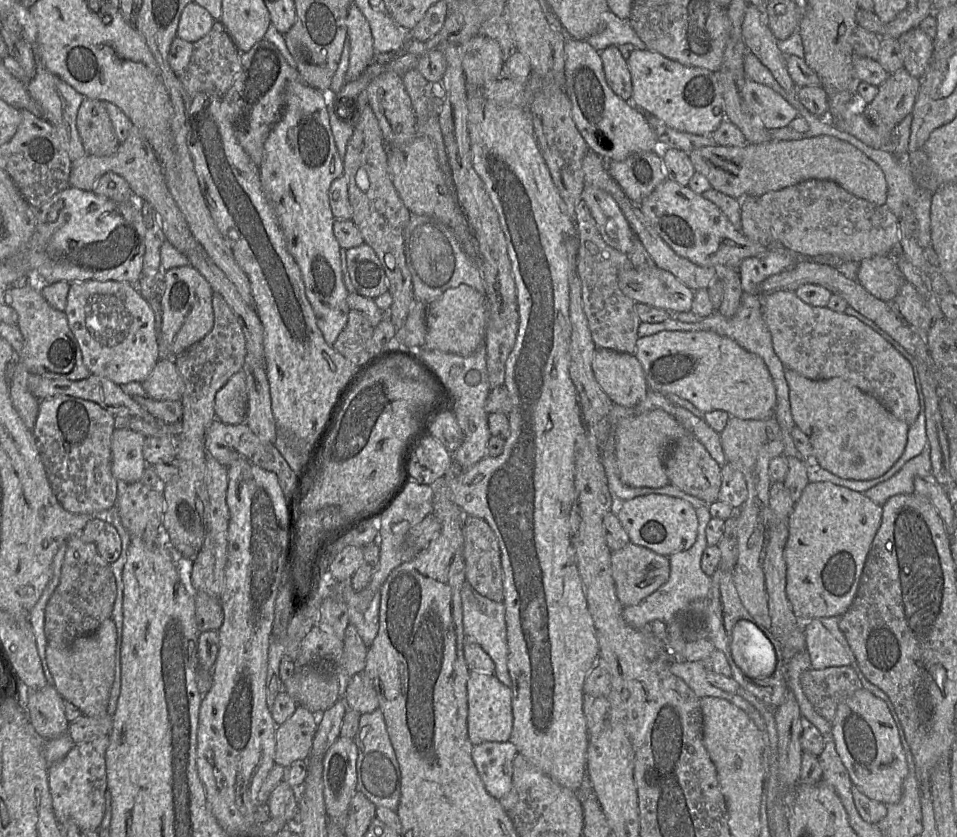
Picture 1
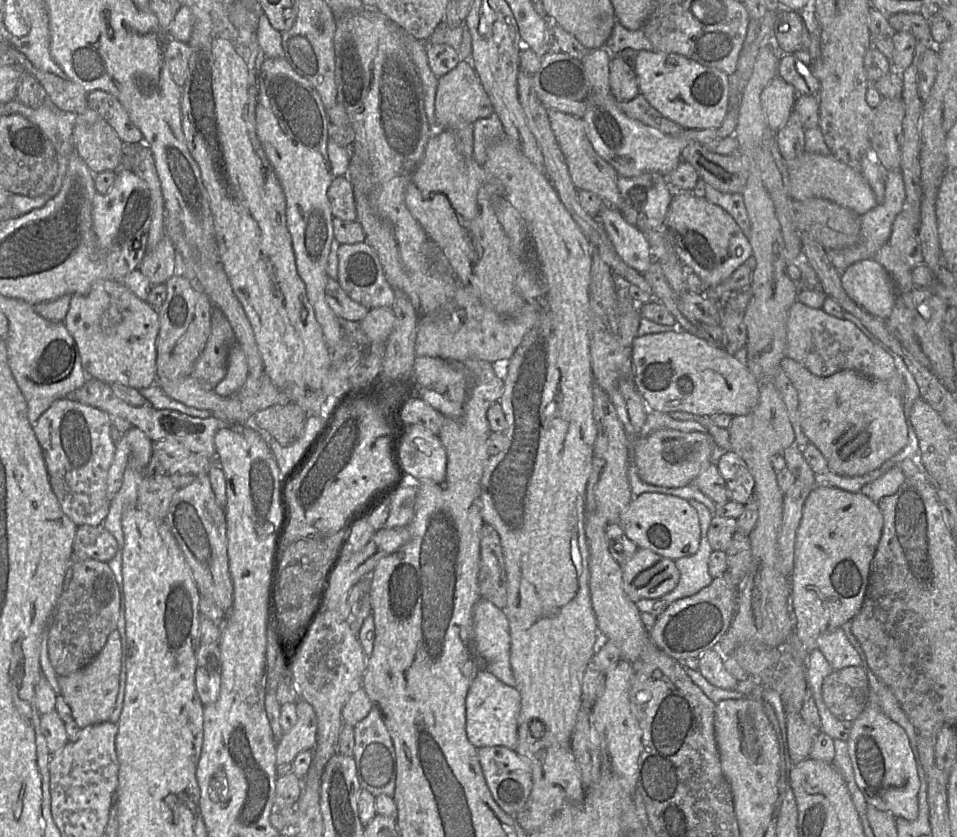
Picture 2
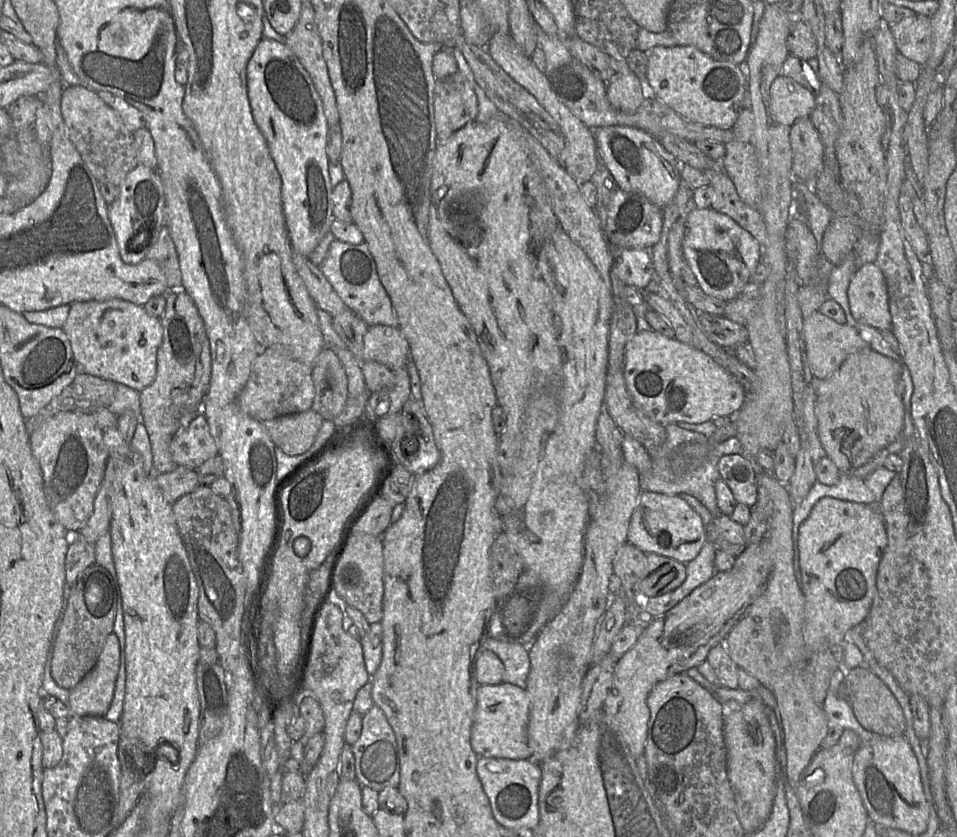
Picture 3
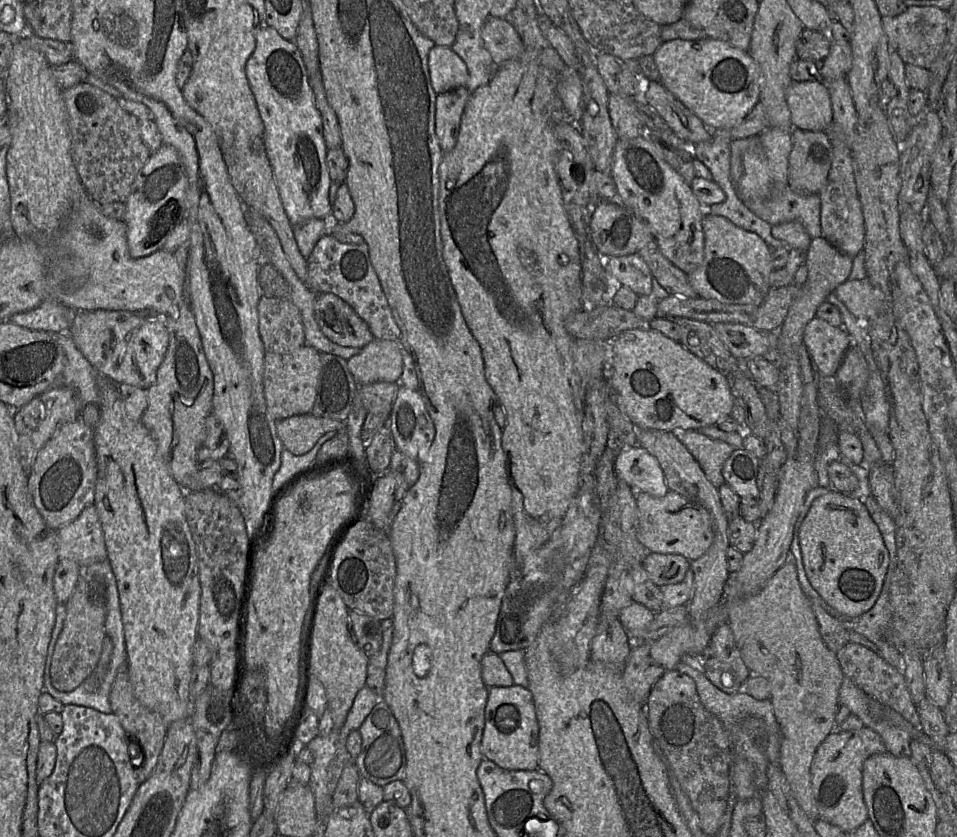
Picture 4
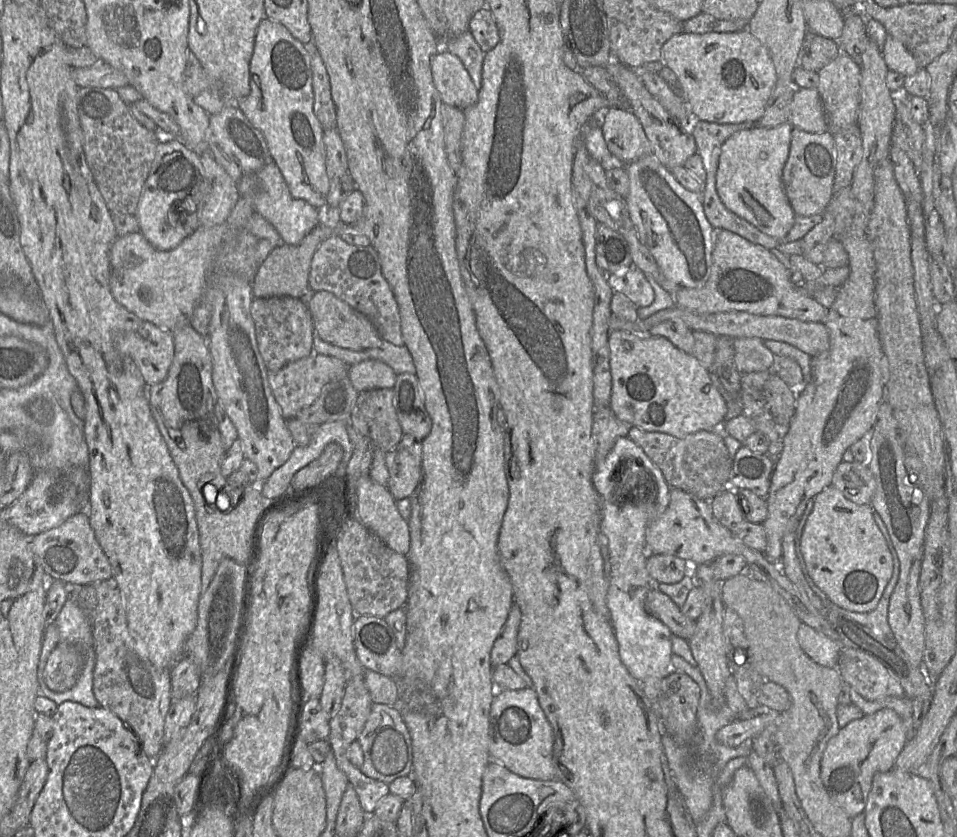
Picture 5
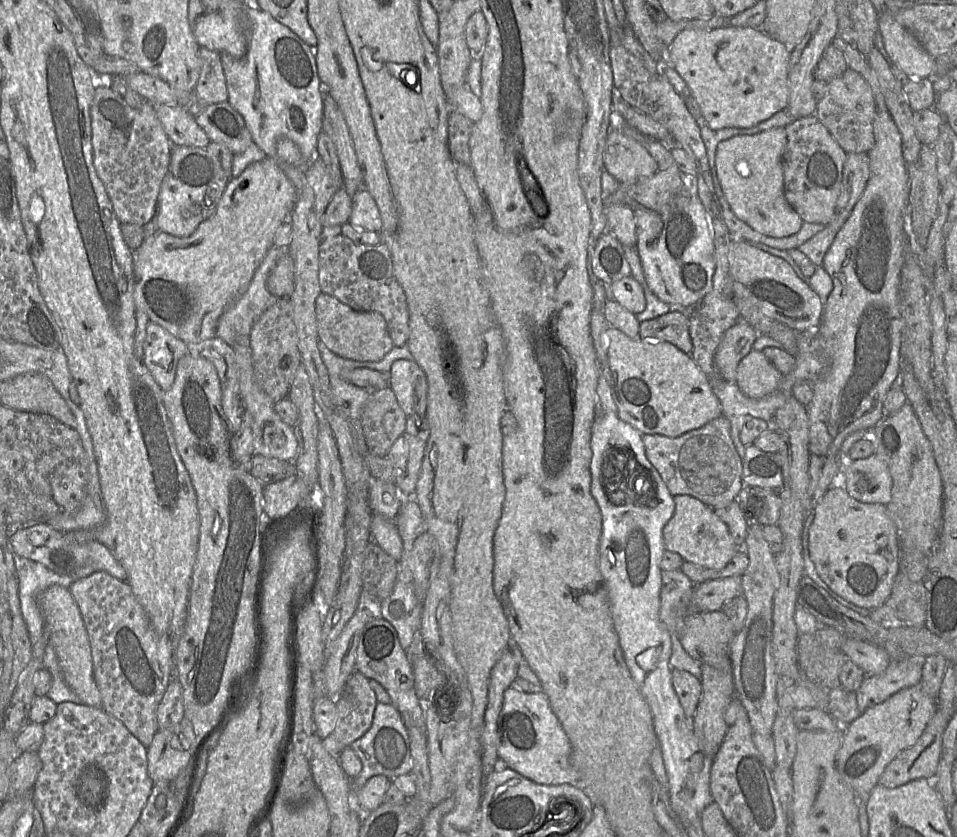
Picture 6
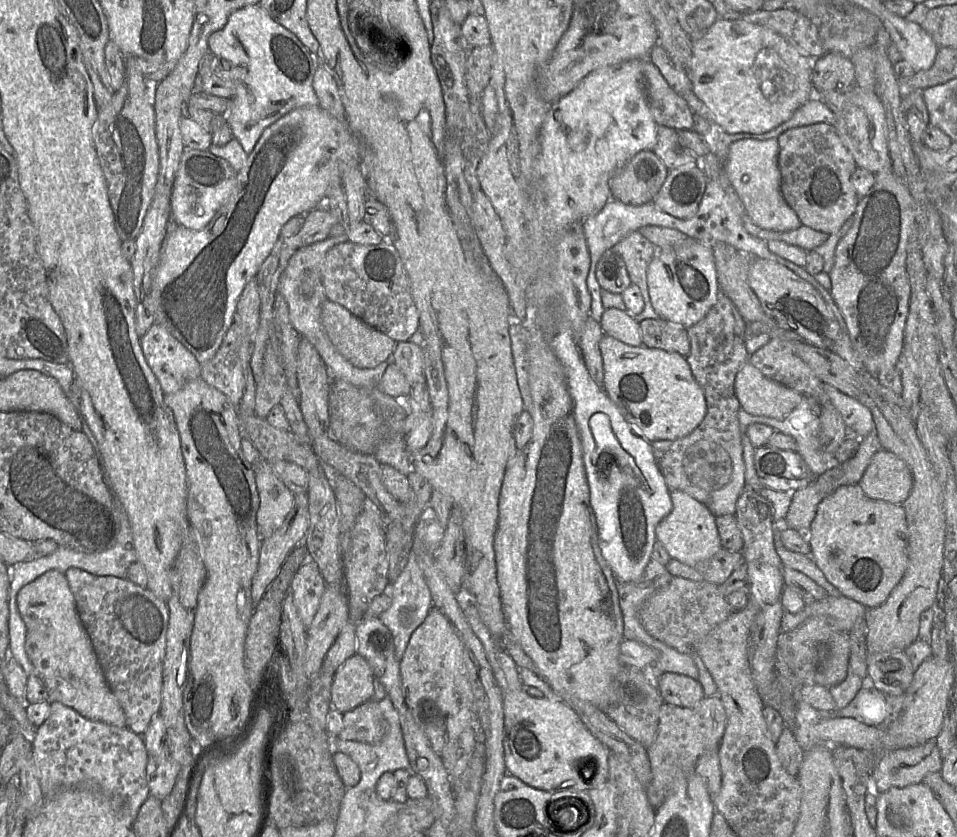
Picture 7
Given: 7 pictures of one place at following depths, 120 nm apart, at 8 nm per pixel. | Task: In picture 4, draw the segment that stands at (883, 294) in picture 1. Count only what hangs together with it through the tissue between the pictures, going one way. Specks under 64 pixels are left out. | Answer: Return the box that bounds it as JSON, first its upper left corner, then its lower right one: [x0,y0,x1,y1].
[833,278,886,323]

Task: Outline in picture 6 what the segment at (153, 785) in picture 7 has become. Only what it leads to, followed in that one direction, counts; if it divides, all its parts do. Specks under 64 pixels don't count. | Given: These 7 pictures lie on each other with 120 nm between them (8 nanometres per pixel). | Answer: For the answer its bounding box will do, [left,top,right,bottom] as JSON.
[148,717,196,783]

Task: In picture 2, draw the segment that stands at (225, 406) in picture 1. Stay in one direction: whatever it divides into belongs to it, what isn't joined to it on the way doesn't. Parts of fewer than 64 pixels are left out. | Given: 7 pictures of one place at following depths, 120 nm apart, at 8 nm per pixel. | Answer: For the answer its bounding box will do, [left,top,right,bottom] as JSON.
[214,343,248,397]

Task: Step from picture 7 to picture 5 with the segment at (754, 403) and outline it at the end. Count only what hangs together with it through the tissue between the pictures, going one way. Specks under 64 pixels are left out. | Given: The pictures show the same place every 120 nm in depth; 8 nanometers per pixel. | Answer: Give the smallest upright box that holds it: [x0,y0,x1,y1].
[734,338,776,374]

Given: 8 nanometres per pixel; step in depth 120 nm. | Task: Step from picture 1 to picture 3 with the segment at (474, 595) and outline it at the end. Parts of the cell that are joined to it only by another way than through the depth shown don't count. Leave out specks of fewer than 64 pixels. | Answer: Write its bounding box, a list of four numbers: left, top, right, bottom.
[483,636,531,689]

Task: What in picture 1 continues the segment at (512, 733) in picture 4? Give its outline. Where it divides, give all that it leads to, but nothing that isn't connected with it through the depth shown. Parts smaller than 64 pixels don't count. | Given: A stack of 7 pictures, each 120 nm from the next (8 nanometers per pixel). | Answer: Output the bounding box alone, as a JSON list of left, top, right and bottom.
[467,671,513,746]

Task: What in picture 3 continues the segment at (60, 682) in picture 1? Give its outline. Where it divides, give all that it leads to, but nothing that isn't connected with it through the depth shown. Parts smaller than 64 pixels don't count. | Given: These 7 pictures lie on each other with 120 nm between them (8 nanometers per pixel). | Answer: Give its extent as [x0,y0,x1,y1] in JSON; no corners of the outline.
[70,632,119,716]

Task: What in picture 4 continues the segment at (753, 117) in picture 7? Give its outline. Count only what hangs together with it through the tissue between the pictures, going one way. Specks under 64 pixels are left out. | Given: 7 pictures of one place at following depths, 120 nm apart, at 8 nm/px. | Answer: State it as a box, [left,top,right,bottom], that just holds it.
[652,39,759,130]

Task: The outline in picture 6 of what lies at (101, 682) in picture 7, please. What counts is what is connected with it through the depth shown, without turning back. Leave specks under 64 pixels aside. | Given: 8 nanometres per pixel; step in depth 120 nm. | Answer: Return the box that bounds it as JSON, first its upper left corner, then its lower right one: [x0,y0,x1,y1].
[37,585,102,707]

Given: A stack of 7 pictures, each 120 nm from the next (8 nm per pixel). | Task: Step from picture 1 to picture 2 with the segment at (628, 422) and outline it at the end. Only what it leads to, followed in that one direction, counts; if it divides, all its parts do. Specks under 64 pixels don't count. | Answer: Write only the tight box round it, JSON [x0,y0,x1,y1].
[630,428,715,487]

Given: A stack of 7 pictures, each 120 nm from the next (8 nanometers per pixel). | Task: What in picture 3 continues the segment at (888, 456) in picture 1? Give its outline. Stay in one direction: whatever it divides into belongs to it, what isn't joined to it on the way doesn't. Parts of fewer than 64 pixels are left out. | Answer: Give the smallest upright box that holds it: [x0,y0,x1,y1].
[813,346,904,471]

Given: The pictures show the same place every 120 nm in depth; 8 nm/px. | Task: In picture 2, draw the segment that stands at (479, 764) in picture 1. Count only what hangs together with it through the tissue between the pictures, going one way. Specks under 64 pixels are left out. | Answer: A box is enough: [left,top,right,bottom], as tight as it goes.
[477,746,532,816]

